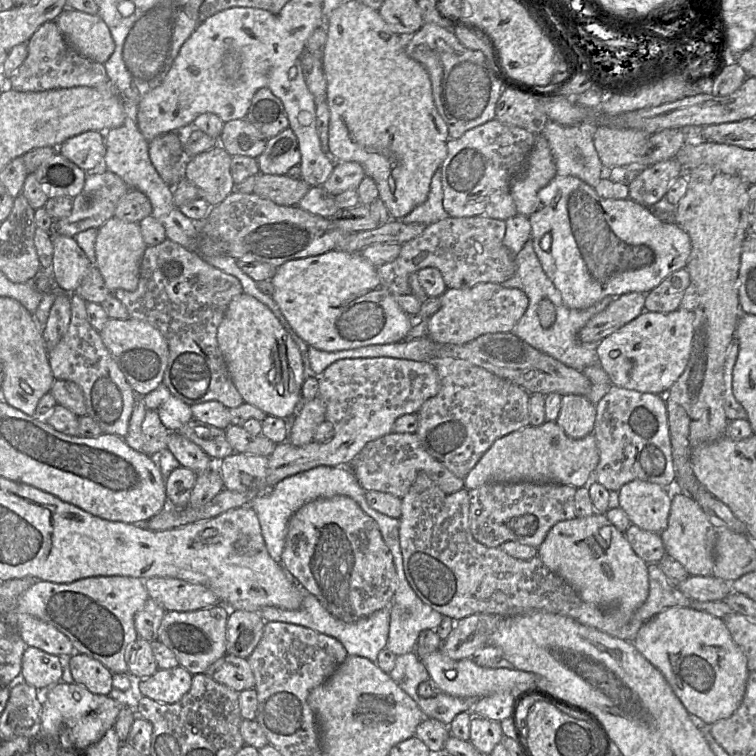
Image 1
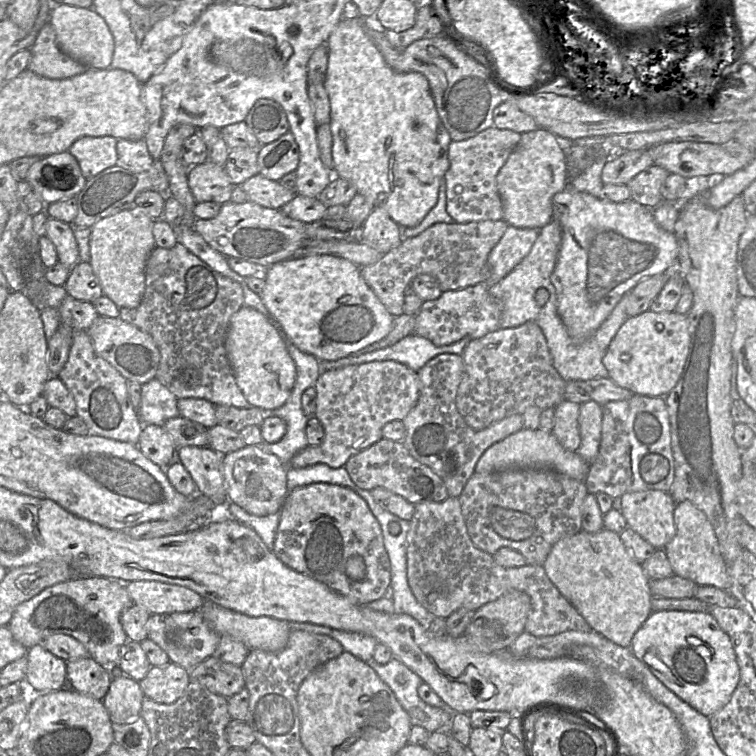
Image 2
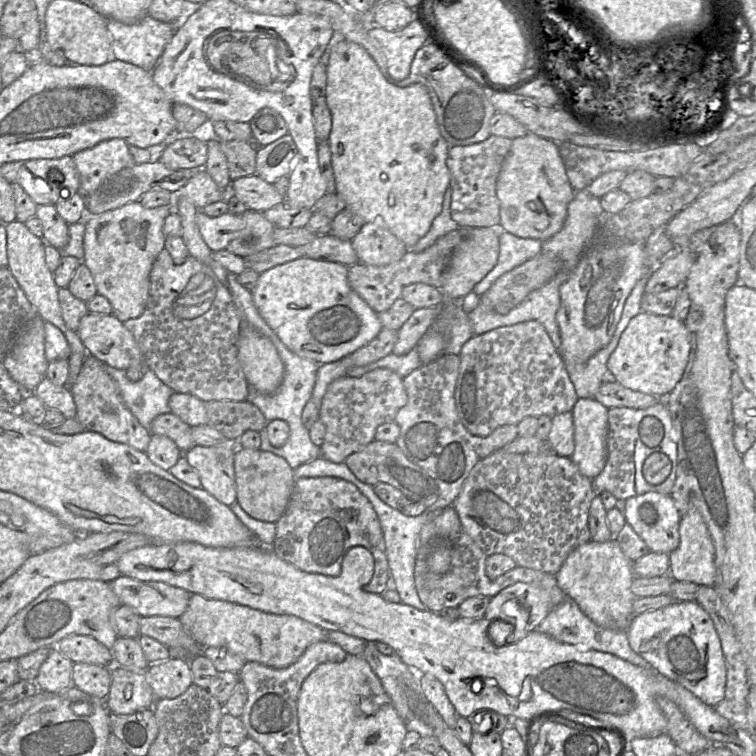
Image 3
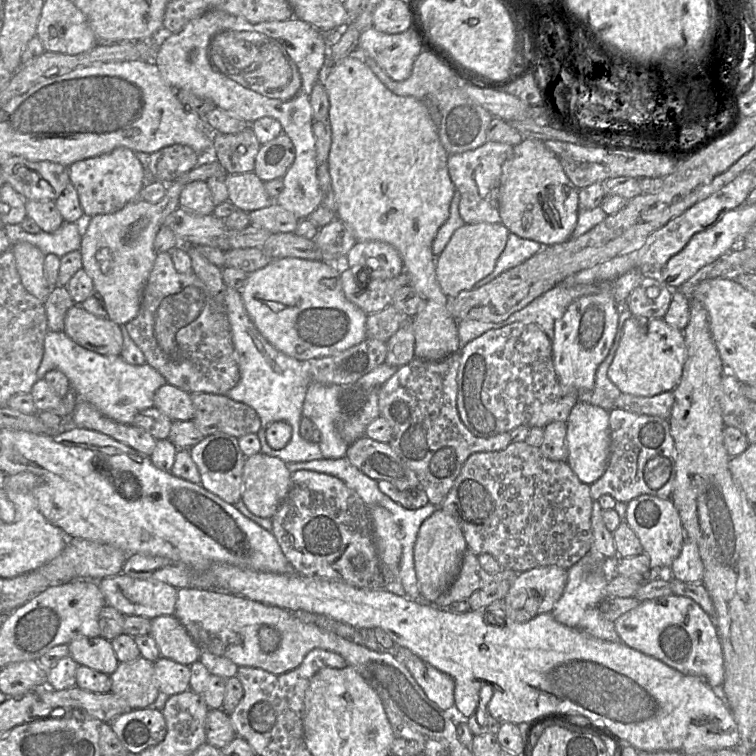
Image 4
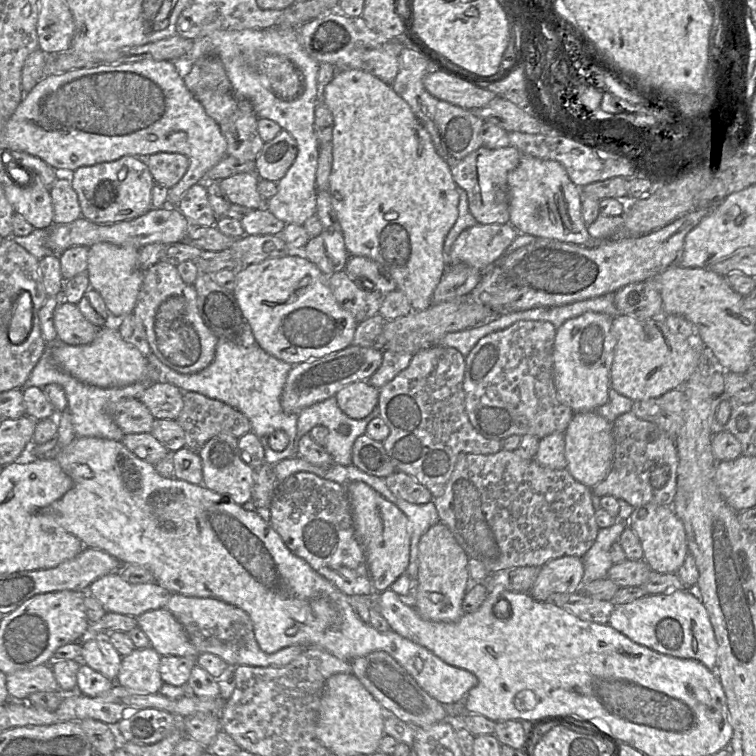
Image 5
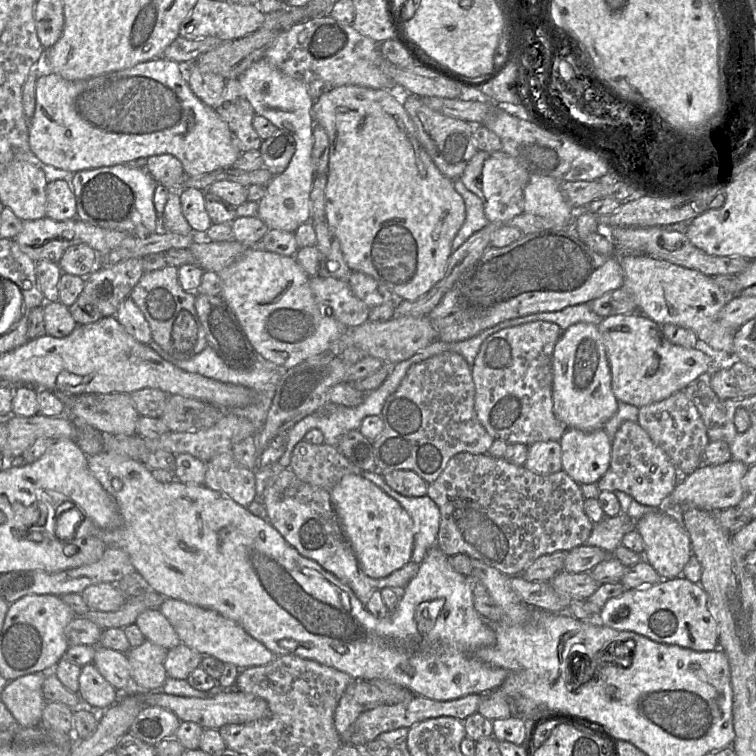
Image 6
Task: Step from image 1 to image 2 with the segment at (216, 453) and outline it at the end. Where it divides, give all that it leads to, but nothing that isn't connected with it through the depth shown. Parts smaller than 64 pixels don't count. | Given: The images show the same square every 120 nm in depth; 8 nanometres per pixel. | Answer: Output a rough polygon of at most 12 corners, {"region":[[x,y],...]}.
{"region":[[179,415],[163,427],[176,448],[208,446],[208,429]]}

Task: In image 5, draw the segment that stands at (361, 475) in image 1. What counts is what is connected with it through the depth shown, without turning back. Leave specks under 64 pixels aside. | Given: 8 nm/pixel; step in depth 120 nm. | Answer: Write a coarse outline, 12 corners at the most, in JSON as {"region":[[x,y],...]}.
{"region":[[366,434],[352,447],[352,465],[385,479],[396,472],[383,443]]}

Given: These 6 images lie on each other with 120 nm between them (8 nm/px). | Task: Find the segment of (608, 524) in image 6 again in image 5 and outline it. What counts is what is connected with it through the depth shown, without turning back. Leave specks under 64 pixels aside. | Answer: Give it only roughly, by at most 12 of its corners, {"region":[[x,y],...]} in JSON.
{"region":[[617,520],[599,529],[581,557],[582,584],[607,578],[611,546],[627,527]]}

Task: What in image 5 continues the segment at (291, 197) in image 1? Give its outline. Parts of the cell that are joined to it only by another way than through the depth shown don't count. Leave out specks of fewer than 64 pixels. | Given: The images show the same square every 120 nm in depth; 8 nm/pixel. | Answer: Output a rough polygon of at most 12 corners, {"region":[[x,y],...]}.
{"region":[[255,172],[224,178],[219,185],[232,204],[265,207]]}

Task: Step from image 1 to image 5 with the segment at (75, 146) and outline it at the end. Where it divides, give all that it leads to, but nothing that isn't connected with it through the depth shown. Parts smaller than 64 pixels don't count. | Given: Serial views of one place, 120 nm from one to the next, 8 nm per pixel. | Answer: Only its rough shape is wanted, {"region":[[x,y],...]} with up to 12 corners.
{"region":[[135,156],[72,174],[82,216],[129,221],[153,208],[148,165]]}

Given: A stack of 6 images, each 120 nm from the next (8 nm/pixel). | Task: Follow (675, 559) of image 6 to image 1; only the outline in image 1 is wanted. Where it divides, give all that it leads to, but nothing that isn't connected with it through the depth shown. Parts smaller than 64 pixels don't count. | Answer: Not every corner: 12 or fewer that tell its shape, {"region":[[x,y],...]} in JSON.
{"region":[[633,480],[619,491],[632,525],[661,534],[672,489]]}

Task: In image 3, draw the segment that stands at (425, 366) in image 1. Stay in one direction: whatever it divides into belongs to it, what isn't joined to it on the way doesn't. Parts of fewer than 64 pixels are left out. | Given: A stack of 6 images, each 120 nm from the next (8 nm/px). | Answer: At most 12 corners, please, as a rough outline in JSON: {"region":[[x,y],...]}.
{"region":[[387,368],[343,376],[319,409],[321,457],[333,463],[375,440],[407,400]]}

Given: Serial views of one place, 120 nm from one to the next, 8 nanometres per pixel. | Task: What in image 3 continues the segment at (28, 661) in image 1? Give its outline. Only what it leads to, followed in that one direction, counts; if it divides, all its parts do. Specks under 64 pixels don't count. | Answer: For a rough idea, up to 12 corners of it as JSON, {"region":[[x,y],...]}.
{"region":[[51,648],[34,682],[60,693],[72,685],[73,662]]}

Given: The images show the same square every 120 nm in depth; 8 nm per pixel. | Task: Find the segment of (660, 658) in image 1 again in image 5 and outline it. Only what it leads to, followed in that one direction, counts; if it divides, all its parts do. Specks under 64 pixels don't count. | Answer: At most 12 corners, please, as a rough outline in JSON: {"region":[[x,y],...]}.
{"region":[[696,586],[616,605],[608,625],[715,671],[717,640]]}

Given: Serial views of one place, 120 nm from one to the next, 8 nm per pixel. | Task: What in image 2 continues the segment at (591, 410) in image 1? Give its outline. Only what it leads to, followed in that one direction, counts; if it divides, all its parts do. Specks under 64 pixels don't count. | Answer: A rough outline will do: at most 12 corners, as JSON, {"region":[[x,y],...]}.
{"region":[[580,404],[555,407],[552,434],[568,451],[581,444]]}

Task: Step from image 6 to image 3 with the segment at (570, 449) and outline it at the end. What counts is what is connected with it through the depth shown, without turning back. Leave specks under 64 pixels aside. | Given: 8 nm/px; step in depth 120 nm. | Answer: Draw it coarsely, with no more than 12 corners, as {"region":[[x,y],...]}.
{"region":[[589,398],[572,409],[571,460],[590,480],[606,463],[608,410]]}

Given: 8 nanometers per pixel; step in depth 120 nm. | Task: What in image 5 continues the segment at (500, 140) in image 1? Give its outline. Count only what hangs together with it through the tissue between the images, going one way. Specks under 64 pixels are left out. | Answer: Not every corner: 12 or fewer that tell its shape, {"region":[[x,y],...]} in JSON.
{"region":[[481,146],[451,166],[478,224],[508,224],[521,152]]}

